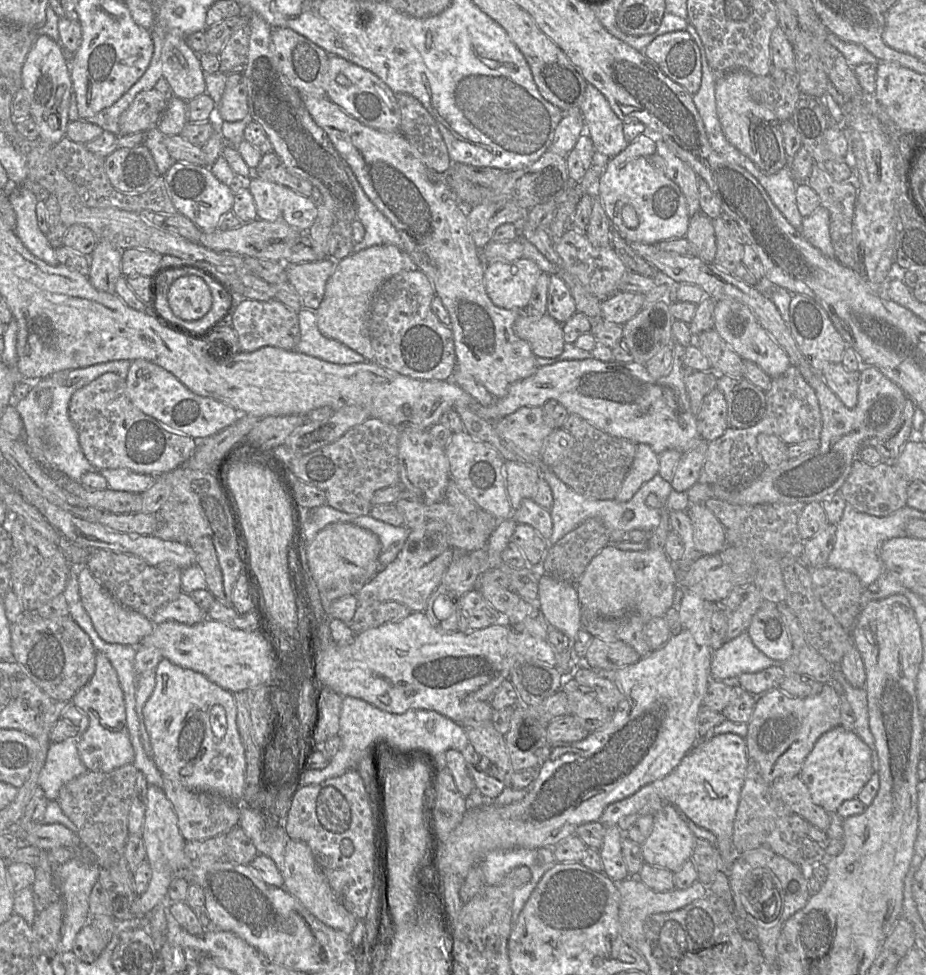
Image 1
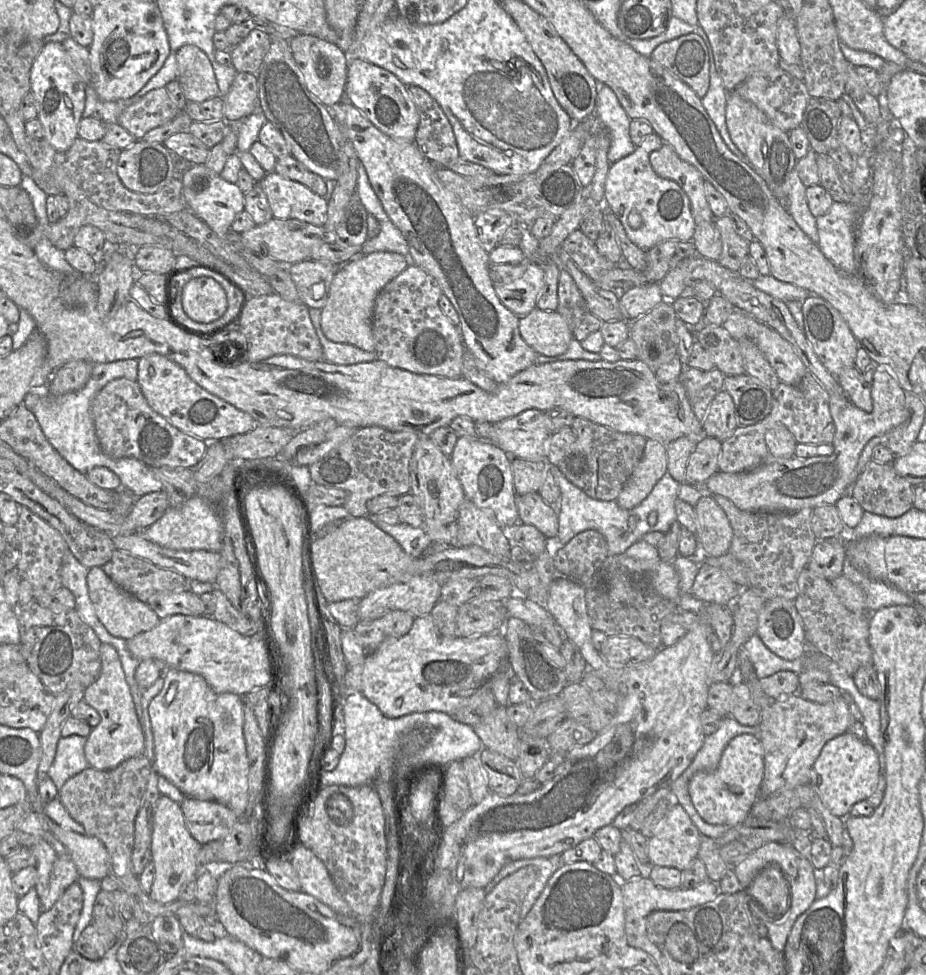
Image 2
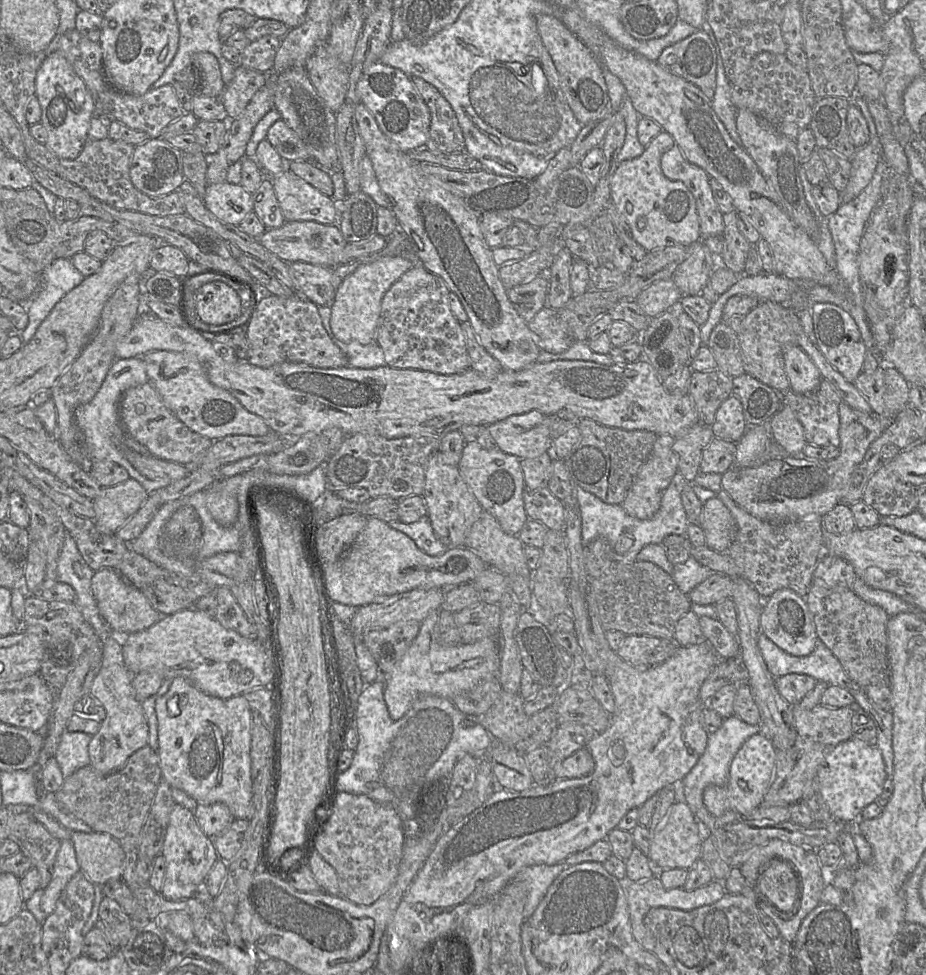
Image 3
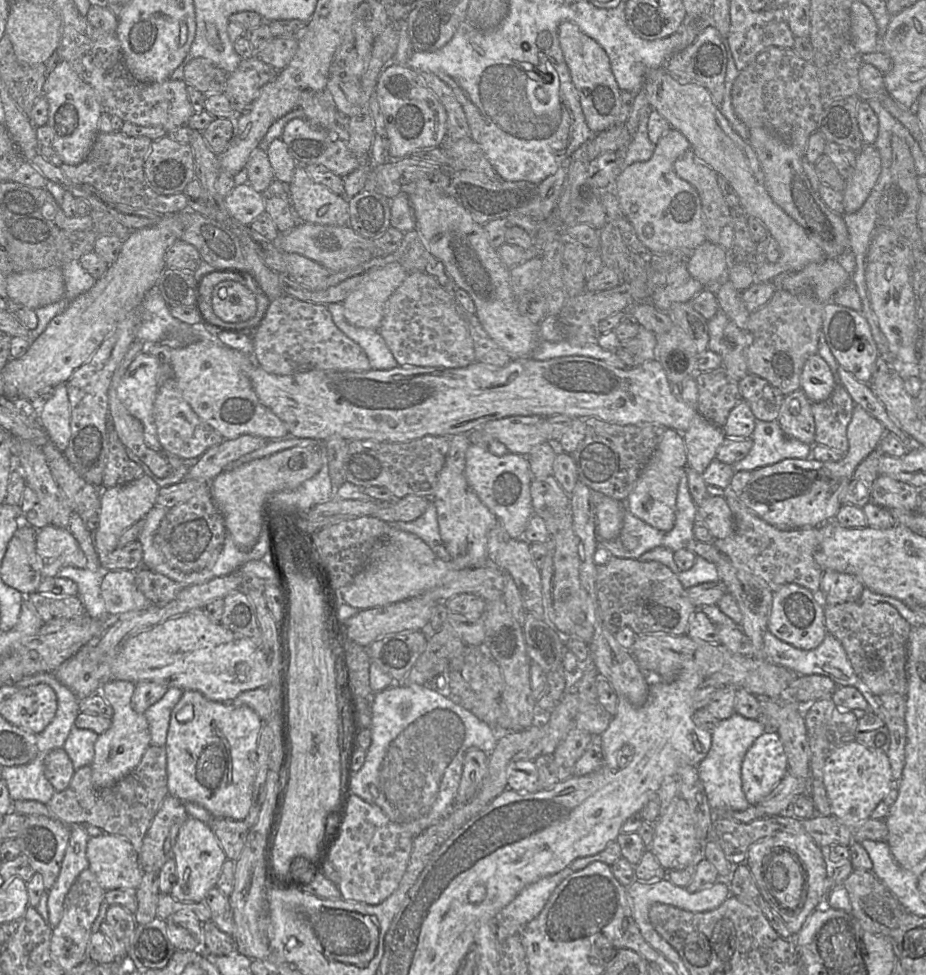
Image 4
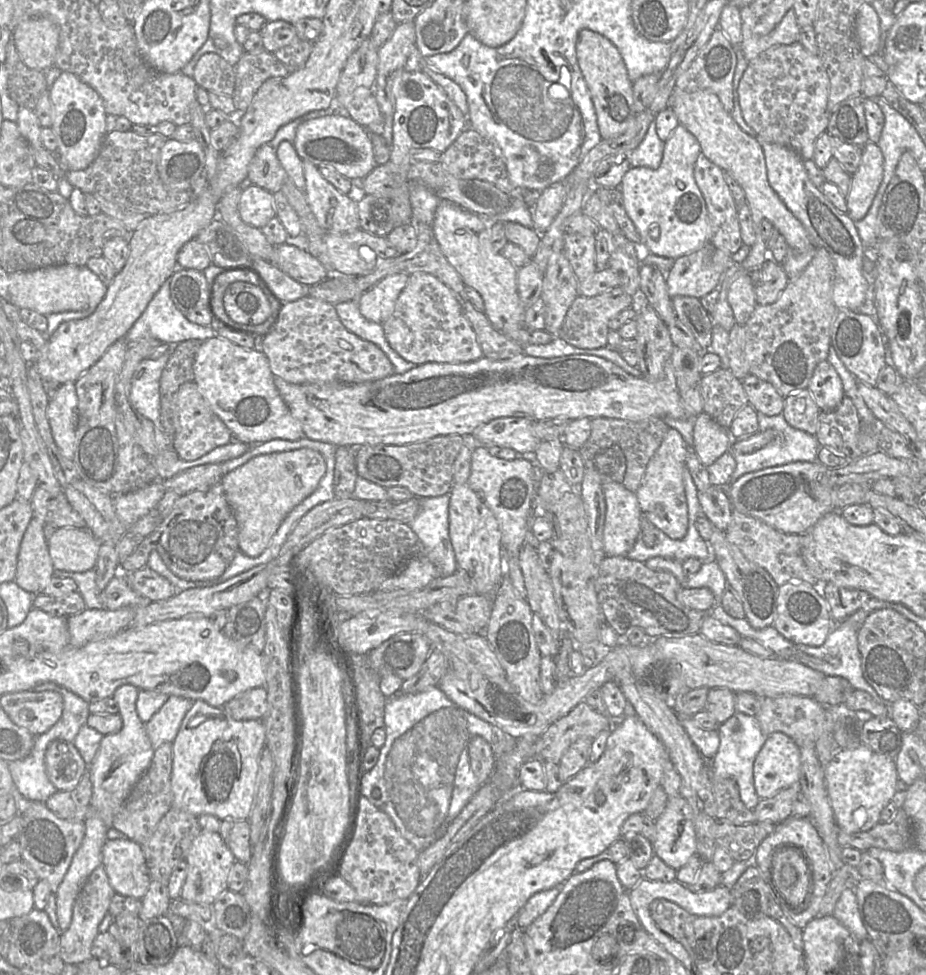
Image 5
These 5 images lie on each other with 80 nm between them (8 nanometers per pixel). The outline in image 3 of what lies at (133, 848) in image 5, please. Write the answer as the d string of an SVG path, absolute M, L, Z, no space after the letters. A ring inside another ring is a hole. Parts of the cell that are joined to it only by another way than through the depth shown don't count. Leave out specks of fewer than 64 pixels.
M71 831L80 872L95 886L121 880L125 854L119 842L107 833Z

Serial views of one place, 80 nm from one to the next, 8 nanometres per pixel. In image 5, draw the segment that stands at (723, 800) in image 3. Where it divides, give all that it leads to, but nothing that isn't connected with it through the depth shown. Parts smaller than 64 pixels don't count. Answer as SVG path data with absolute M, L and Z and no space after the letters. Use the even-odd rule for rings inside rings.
M780 732L766 737L753 765L754 787L760 799L771 798L779 791L798 784L800 778L800 747L788 735Z

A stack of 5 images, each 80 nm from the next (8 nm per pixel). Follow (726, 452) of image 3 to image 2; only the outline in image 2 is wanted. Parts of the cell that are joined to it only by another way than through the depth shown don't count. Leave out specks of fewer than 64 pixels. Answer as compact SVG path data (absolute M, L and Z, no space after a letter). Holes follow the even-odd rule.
M702 435L689 457L685 483L699 485L714 476L718 472L721 448L722 441Z

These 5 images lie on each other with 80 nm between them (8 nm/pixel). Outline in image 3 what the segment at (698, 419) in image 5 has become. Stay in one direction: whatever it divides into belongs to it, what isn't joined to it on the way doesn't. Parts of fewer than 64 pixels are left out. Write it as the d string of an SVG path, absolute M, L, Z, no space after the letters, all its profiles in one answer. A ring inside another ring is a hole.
M701 422L676 438L673 450L679 458L678 472L684 476L687 483L693 483L698 475L703 450L714 438L711 426Z

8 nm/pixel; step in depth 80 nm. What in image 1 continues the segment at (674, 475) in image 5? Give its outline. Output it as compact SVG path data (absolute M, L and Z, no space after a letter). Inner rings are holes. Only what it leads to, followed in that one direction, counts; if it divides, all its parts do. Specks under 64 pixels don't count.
M637 444L632 465L615 497L619 502L629 501L639 488L659 472L659 454L647 444Z

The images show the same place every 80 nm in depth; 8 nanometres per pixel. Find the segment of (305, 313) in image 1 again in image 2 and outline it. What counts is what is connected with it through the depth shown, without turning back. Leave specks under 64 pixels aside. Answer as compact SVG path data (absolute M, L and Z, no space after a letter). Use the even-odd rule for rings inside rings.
M309 308L309 315L323 348L323 360L337 365L352 365L377 360L376 352L368 352L351 344L328 339L321 328L321 309Z

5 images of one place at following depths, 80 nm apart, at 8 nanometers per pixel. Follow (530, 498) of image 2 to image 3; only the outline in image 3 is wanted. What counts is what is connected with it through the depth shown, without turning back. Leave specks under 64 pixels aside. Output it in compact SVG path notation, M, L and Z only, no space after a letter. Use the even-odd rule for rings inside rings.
M546 487L523 492L527 517L540 521L547 529L565 530L566 509L564 502L555 497Z

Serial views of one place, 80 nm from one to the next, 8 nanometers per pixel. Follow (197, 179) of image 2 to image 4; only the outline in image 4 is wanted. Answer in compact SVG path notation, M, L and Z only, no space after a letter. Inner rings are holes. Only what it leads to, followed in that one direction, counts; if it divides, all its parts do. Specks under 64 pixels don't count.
M248 182L235 186L224 203L230 216L244 225L250 225L265 212L262 193L255 191Z

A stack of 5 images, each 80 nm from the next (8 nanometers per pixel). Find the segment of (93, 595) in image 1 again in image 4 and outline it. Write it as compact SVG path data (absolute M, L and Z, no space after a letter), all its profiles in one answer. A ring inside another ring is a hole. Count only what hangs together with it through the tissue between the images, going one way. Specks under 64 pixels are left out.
M129 570L107 571L101 583L101 595L110 615L142 610L152 604L139 590L135 572Z

